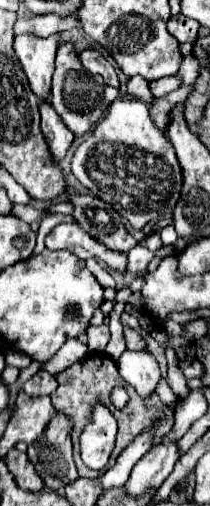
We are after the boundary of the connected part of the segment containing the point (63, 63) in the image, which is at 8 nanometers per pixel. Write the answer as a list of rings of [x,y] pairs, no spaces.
[[[72,41],[60,43],[56,51],[56,71],[54,71],[54,87],[52,87],[52,107],[62,117],[66,127],[74,135],[86,135],[106,113],[108,103],[112,103],[118,97],[118,91],[104,83],[100,75],[92,75],[84,69],[84,65],[78,59],[78,53],[74,49]]]

